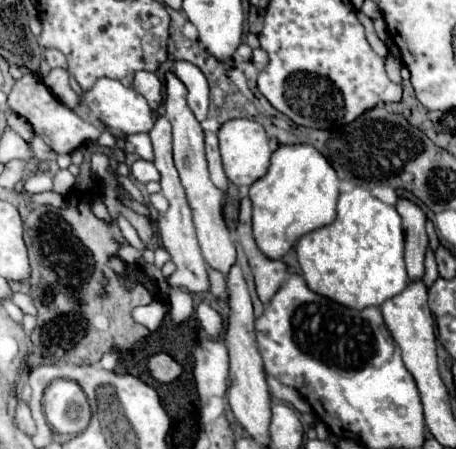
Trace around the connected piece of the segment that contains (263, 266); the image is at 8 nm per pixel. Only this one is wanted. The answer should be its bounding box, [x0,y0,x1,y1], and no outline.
[237,198,287,304]

